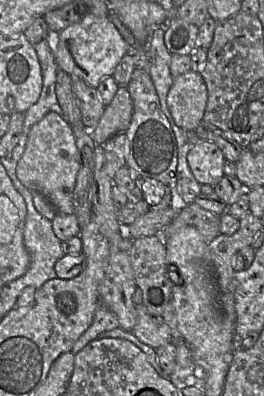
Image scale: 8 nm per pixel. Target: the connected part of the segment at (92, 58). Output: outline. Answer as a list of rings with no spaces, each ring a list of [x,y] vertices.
[[[108,16],[85,18],[79,24],[71,25],[59,33],[49,33],[46,40],[58,68],[95,89],[103,79],[113,76],[123,56],[131,50],[131,46]]]

